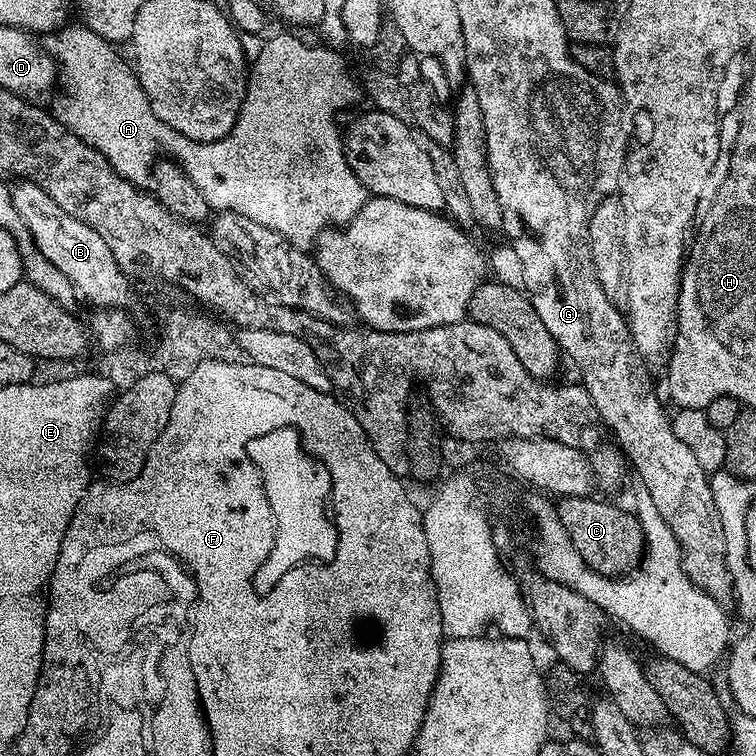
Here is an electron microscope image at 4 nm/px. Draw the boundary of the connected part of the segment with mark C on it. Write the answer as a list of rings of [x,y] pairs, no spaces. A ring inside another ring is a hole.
[[[565,496],[555,505],[558,518],[570,534],[574,550],[598,574],[622,576],[639,565],[644,559],[644,531],[639,519],[616,504],[604,500],[592,500],[582,496]]]

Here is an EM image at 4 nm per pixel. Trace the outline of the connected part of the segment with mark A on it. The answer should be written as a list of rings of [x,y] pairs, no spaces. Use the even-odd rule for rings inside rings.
[[[64,26],[59,30],[45,35],[42,40],[42,47],[49,57],[58,65],[58,80],[64,83],[64,92],[68,95],[68,101],[61,106],[58,111],[58,119],[61,124],[65,124],[68,129],[73,132],[78,138],[82,138],[82,142],[86,142],[94,150],[98,150],[105,158],[106,162],[110,162],[112,169],[118,173],[122,178],[126,178],[132,184],[137,186],[144,186],[149,183],[152,175],[154,165],[157,163],[158,157],[163,154],[165,157],[171,158],[175,163],[180,165],[180,169],[190,178],[190,182],[194,182],[194,186],[198,186],[198,191],[202,194],[202,198],[206,198],[209,209],[212,210],[227,210],[230,212],[237,212],[246,218],[250,218],[254,222],[258,222],[262,226],[266,226],[270,230],[274,230],[278,234],[282,234],[282,238],[290,241],[295,248],[302,248],[305,250],[311,249],[315,245],[321,232],[329,226],[343,226],[349,224],[354,218],[354,214],[358,214],[358,210],[362,210],[366,193],[362,182],[358,182],[358,178],[354,174],[354,170],[350,170],[350,166],[346,162],[346,154],[344,153],[344,137],[342,135],[342,128],[336,125],[336,115],[339,114],[343,108],[348,108],[356,99],[362,96],[361,89],[356,89],[356,80],[348,73],[348,68],[344,65],[344,60],[339,56],[339,51],[333,50],[331,47],[323,46],[324,48],[315,48],[312,44],[307,44],[304,40],[299,40],[296,36],[272,36],[260,48],[260,53],[256,56],[256,61],[251,61],[250,71],[248,73],[248,88],[244,92],[244,101],[240,103],[240,117],[236,120],[234,127],[228,131],[228,134],[221,140],[214,142],[194,142],[190,138],[186,138],[182,134],[178,134],[178,130],[174,130],[170,126],[166,126],[166,122],[162,122],[158,118],[158,114],[154,114],[154,110],[148,101],[148,95],[144,93],[144,87],[140,85],[140,79],[136,77],[133,69],[130,67],[129,61],[116,53],[117,45],[109,40],[103,40],[98,34],[94,34],[89,28],[83,26]],[[296,136],[312,136],[312,142],[318,140],[320,136],[320,148],[318,144],[312,144],[310,150],[314,154],[310,157],[306,156],[308,152],[308,144],[304,146],[304,154],[301,157],[294,157],[294,144],[292,140],[296,140]],[[322,150],[322,154],[326,154],[322,158],[328,158],[330,162],[338,162],[334,164],[334,168],[328,170],[321,170],[319,165],[322,158],[318,156],[318,152]]]

